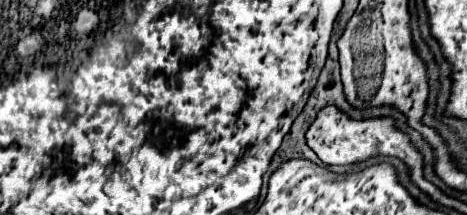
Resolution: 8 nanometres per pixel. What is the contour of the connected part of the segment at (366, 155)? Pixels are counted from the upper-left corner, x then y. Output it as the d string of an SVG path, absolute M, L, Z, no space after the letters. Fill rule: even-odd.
M330 105L330 107L324 107L316 115L314 123L310 125L310 129L306 133L306 139L308 139L308 147L326 165L348 165L348 163L366 161L374 155L390 155L390 157L398 157L410 169L412 181L418 187L424 183L424 179L422 179L422 155L418 153L418 149L414 145L408 143L408 137L404 133L394 129L392 119L352 121L340 109Z

